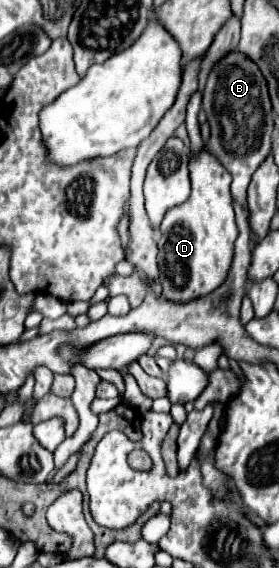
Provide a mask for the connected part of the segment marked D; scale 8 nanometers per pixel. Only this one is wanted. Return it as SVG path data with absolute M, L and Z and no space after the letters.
M206 147L200 153L190 155L190 181L192 181L192 195L182 205L172 207L160 225L160 241L158 241L158 267L160 267L160 285L162 295L172 301L190 301L194 297L212 293L224 279L230 269L232 253L234 253L234 241L238 235L236 223L234 223L234 207L232 207L232 195L230 195L230 173Z

